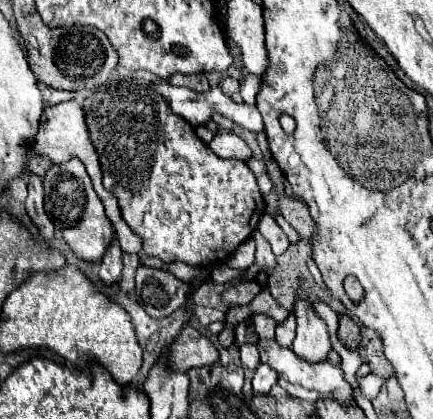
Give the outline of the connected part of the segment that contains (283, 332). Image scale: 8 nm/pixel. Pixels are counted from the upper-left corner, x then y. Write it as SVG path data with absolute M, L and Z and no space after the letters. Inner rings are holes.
M290 312L288 318L276 326L276 342L280 346L292 346L294 336L296 336L296 316L292 316Z

